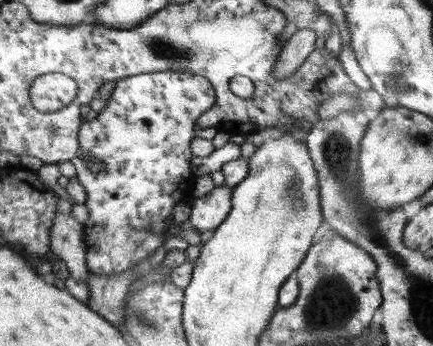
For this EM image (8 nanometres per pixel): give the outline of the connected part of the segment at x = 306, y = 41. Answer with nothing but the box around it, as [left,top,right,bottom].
[271,29,317,79]

